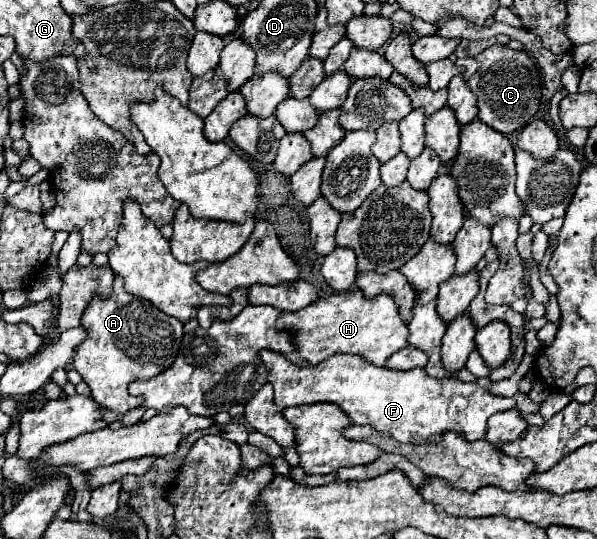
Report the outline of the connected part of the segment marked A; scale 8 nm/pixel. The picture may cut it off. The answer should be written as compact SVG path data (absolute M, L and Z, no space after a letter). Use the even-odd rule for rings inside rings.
M115 275L113 287L115 289L109 299L103 301L93 297L83 313L81 325L87 329L87 339L77 347L73 367L81 373L99 405L115 413L127 413L143 401L141 397L129 395L129 385L133 381L145 381L159 375L177 359L183 339L183 323L165 315L149 301L127 293L119 275Z

